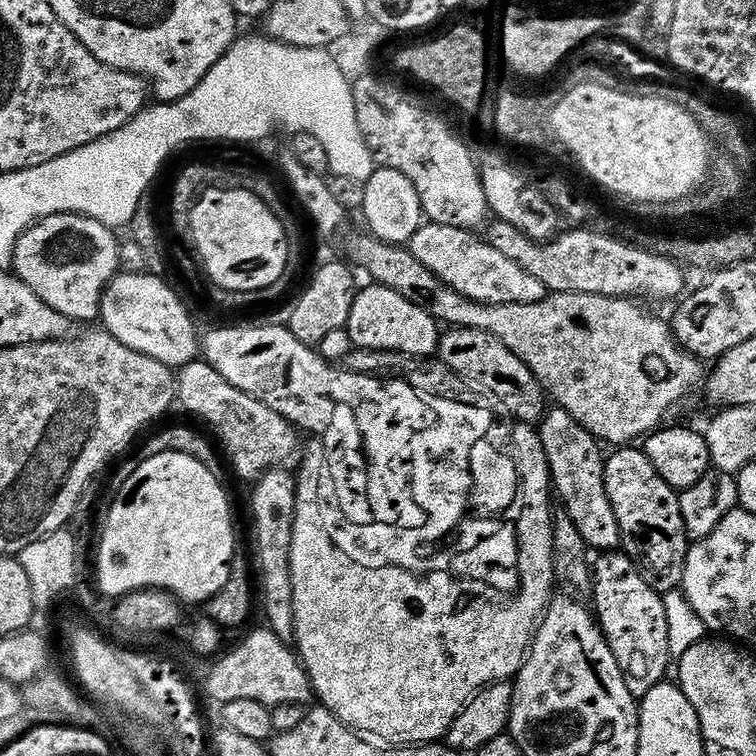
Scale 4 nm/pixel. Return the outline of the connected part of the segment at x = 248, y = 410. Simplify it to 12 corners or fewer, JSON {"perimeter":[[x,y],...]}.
{"perimeter":[[205,362],[178,400],[244,480],[291,465],[301,433]]}

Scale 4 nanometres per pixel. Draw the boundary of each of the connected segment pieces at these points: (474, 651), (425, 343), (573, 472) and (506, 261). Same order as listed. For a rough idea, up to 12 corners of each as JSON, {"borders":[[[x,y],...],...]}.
{"borders":[[[293,536],[294,642],[319,703],[392,746],[443,741],[519,674],[548,592],[483,618],[449,571]],[[377,283],[357,291],[353,349],[435,357],[442,335],[422,306]],[[564,408],[538,430],[551,479],[585,545],[617,551],[624,531],[595,433]],[[425,223],[422,266],[478,304],[533,304],[546,285],[475,231]]]}

